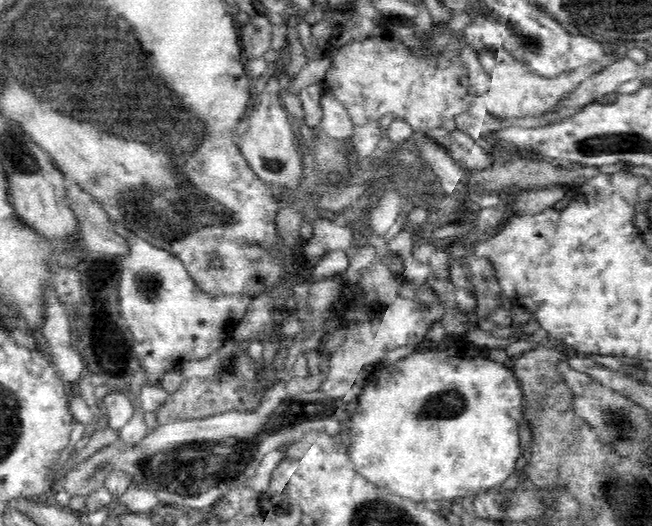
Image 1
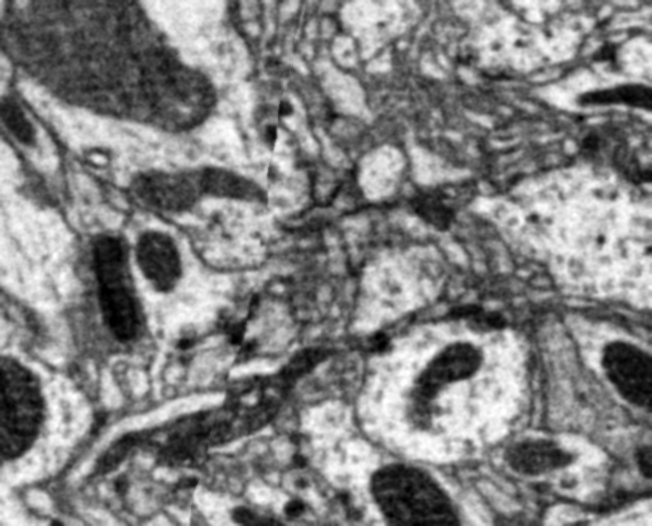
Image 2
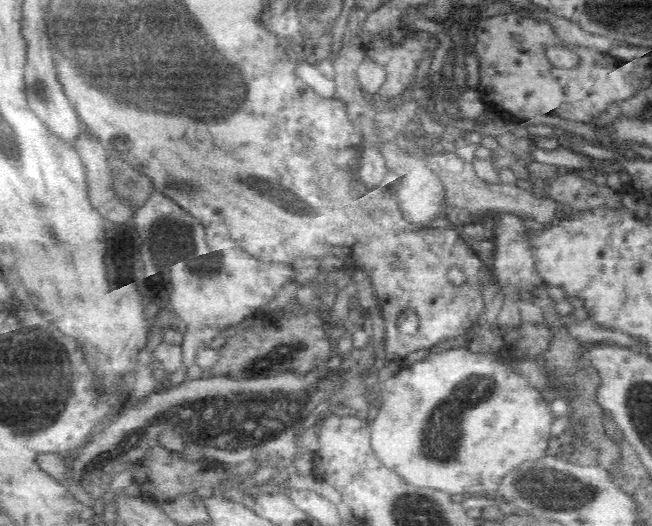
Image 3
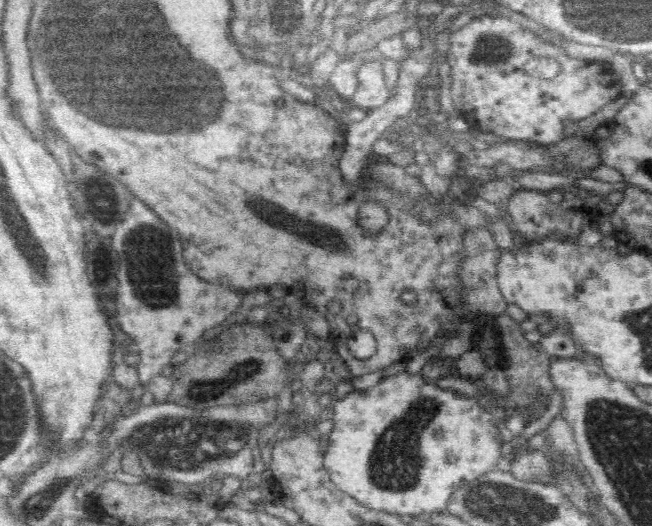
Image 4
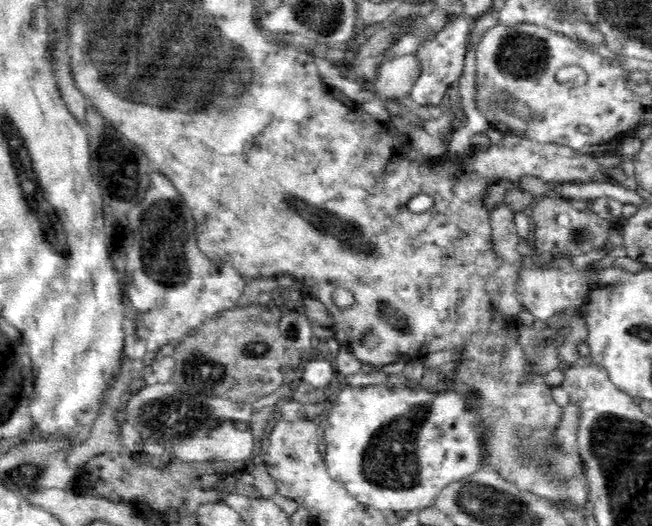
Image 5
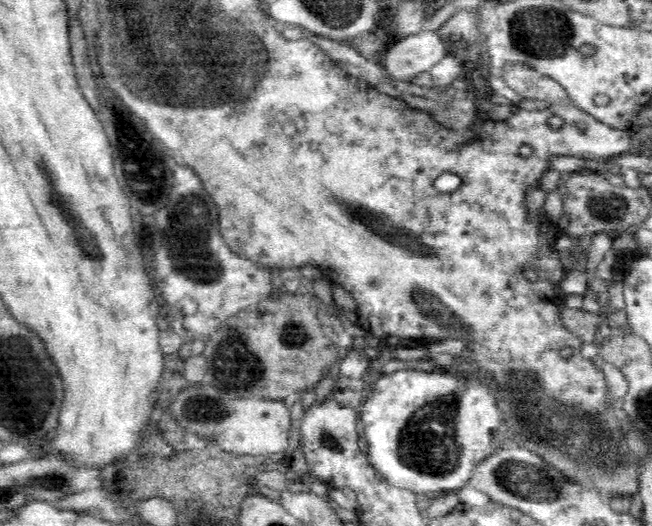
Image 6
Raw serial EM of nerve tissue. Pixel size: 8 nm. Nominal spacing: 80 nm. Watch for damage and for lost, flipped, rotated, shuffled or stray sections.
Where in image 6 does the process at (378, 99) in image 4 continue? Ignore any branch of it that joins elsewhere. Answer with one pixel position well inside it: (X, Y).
(408, 57)

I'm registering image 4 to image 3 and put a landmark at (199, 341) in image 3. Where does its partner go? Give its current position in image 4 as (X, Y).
(154, 367)

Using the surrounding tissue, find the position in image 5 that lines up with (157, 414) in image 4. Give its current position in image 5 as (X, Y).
(159, 393)

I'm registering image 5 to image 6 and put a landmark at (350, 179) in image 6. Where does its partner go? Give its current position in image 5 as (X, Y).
(326, 190)

